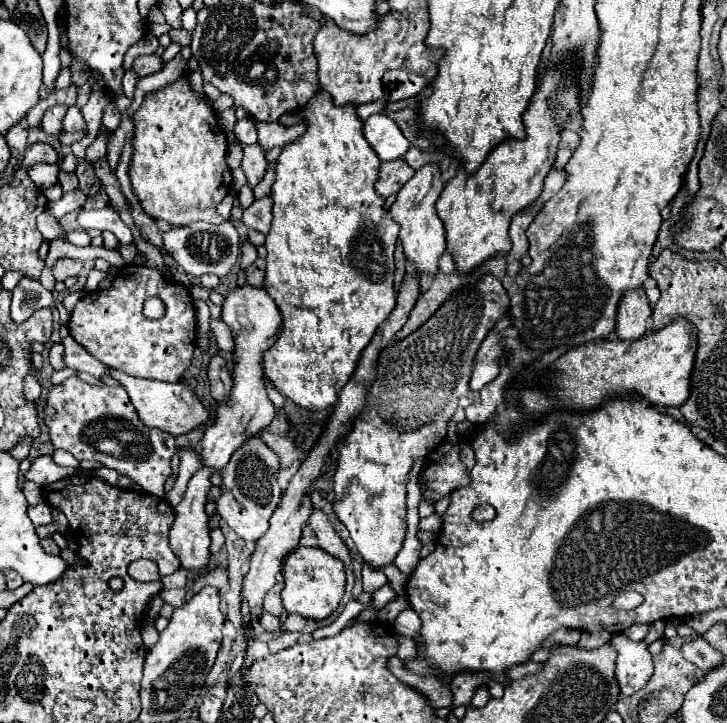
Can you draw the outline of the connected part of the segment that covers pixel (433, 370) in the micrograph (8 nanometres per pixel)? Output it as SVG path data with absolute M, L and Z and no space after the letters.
M486 276L474 288L454 294L420 330L402 342L394 342L380 352L378 378L366 398L366 408L354 420L352 432L338 442L338 470L334 474L334 512L348 528L356 554L372 570L382 570L394 564L406 538L406 478L414 456L426 456L446 438L446 424L458 408L458 400L470 392L468 380L472 360L486 334L498 320L508 316L508 294L500 280Z

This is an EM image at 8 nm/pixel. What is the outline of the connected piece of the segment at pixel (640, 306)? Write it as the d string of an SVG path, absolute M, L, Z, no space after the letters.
M642 288L626 292L618 306L616 338L618 340L640 340L650 332L648 318L652 316L650 300Z

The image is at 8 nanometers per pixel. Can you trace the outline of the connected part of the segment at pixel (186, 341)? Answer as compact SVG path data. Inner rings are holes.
M128 264L116 272L116 278L108 290L96 290L96 292L84 294L80 298L74 312L70 314L68 330L70 330L70 336L82 348L86 348L94 358L104 362L108 368L122 370L134 378L178 382L182 378L182 374L188 370L192 352L196 348L196 308L194 308L194 300L192 300L188 288L180 286L174 280L168 280L156 268ZM152 296L160 298L166 306L166 312L162 318L146 318L142 314L144 302Z

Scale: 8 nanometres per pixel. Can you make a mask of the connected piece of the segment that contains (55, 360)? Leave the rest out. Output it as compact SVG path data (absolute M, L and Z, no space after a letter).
M58 342L58 344L52 344L52 348L50 348L50 364L52 364L52 368L54 370L60 370L60 368L64 368L64 364L62 364L62 344Z

